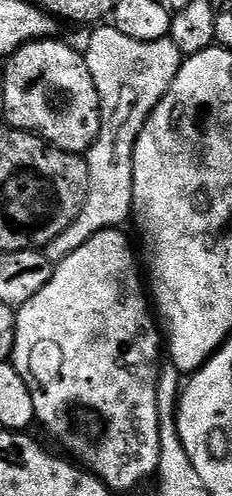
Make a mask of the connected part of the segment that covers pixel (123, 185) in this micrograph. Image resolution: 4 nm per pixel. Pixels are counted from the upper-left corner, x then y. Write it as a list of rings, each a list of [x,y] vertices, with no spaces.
[[[102,24],[93,30],[95,32],[84,49],[84,57],[100,96],[100,136],[96,136],[84,155],[88,164],[88,196],[84,200],[84,208],[80,208],[80,216],[72,220],[70,227],[44,248],[47,260],[55,264],[72,256],[76,248],[84,248],[96,232],[122,228],[126,221],[131,221],[134,212],[136,140],[150,113],[168,92],[172,80],[176,80],[184,61],[180,48],[176,48],[169,36],[155,42],[145,42],[124,36],[124,32],[115,29],[112,24]]]

